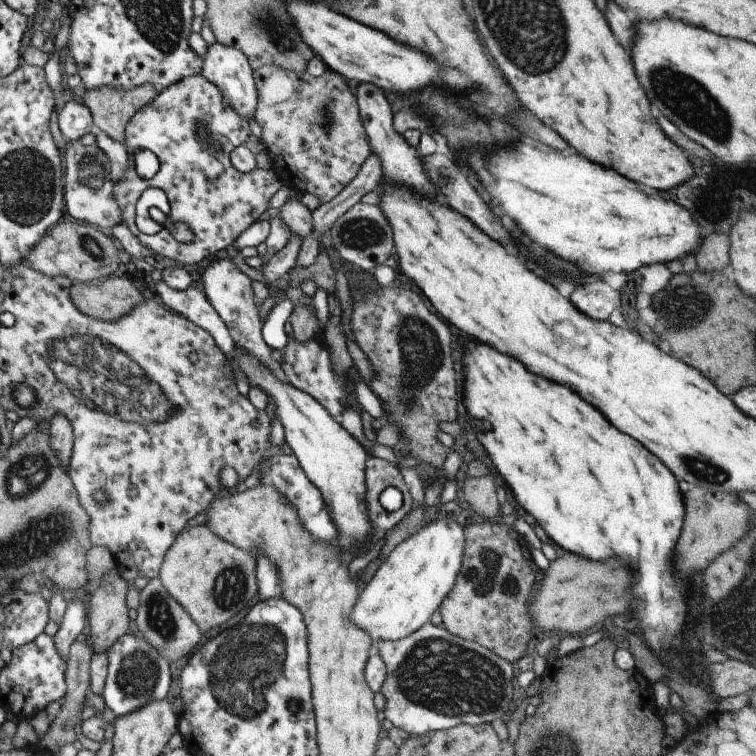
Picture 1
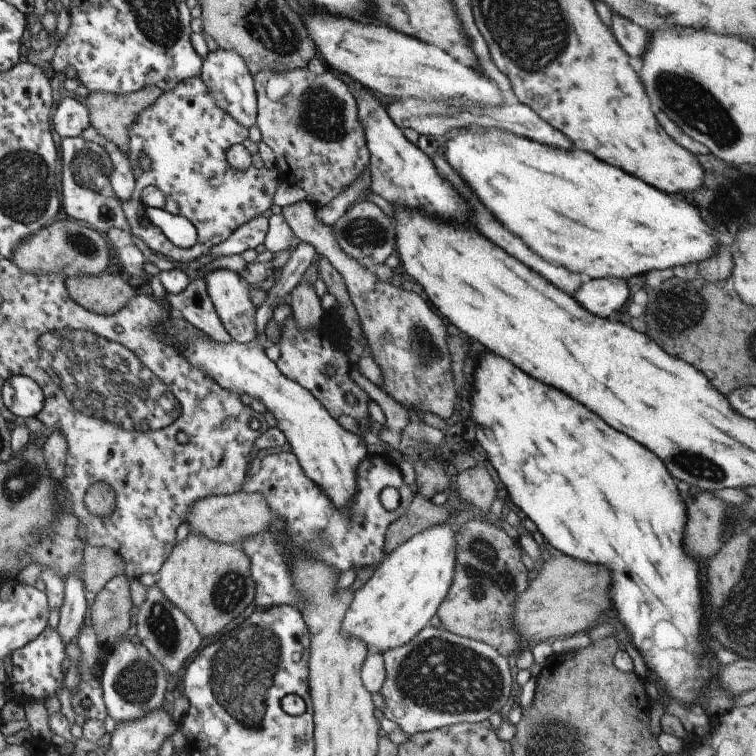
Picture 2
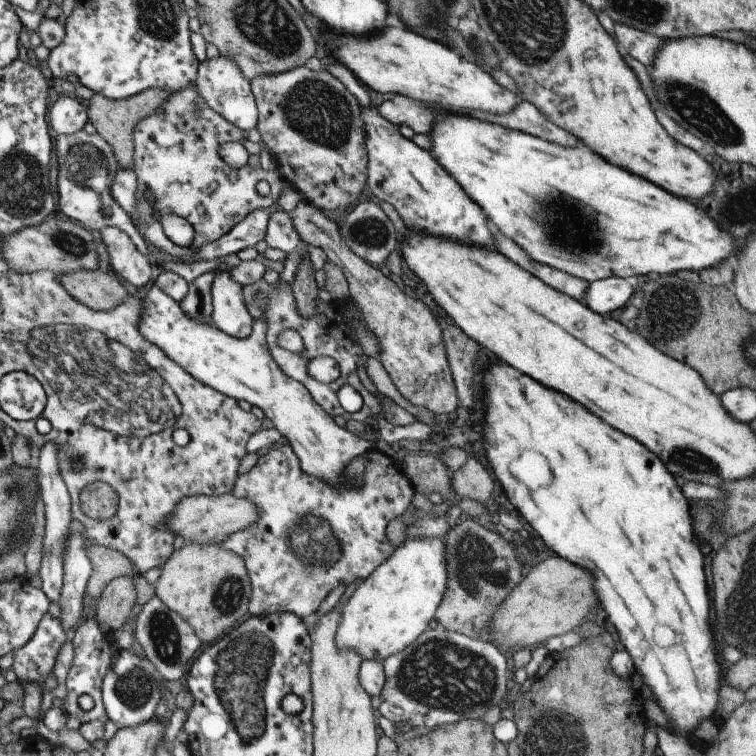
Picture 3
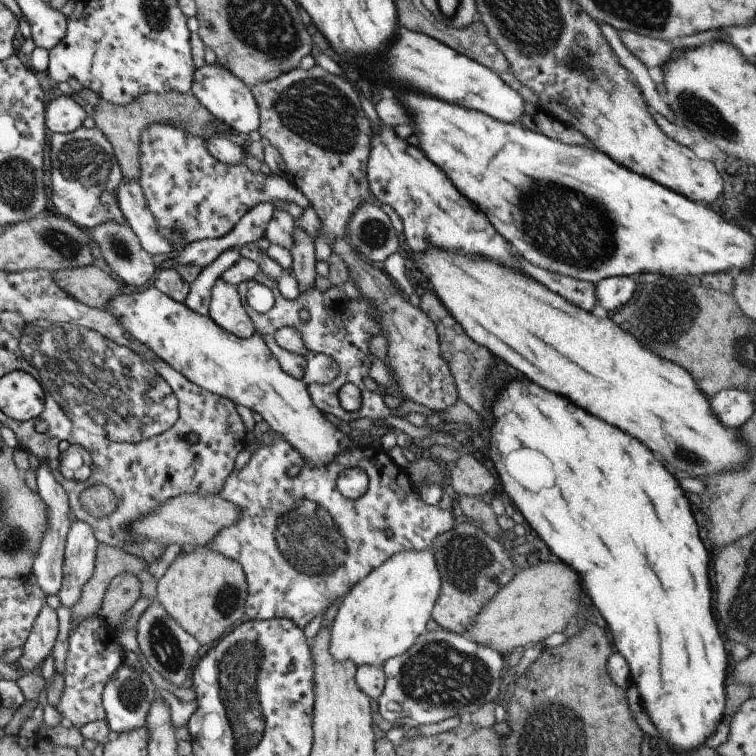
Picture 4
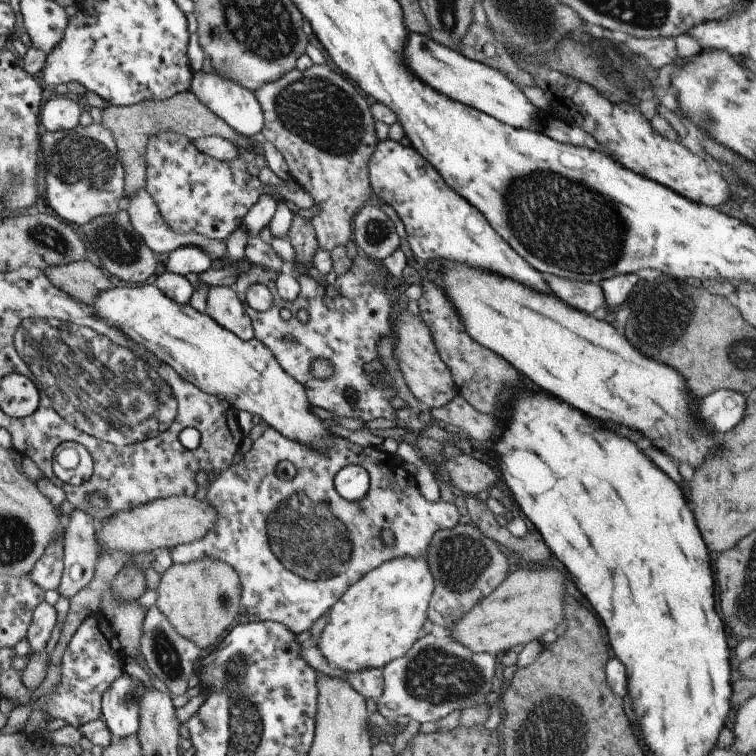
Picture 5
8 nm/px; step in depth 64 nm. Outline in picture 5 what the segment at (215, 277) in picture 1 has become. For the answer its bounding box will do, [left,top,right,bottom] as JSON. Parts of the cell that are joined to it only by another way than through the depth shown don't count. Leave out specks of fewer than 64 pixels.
[206,287,255,341]

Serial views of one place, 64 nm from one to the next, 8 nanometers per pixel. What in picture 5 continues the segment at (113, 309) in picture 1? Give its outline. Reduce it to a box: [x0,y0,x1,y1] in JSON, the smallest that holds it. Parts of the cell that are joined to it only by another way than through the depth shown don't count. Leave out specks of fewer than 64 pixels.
[44,259,113,306]

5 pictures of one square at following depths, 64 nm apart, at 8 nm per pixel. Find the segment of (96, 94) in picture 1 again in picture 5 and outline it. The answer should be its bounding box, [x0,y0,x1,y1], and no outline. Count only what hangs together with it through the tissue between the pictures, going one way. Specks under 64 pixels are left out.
[102,91,255,201]

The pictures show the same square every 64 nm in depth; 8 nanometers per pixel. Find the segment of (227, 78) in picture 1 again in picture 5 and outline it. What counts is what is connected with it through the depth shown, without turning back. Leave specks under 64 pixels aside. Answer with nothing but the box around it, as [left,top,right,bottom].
[190,72,264,138]

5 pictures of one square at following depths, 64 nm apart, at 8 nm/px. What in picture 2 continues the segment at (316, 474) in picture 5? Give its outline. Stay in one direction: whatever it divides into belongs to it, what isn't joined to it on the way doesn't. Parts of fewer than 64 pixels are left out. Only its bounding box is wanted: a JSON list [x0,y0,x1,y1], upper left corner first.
[240,451,414,612]

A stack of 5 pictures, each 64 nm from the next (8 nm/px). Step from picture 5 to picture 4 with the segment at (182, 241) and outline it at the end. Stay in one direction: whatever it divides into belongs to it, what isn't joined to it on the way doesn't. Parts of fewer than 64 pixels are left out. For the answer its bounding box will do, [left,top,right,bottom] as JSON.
[116,180,174,259]

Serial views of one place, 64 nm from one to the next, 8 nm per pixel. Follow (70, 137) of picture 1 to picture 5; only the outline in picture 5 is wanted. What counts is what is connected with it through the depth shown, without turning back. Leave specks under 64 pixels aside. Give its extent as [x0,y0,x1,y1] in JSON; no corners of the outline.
[40,96,80,132]

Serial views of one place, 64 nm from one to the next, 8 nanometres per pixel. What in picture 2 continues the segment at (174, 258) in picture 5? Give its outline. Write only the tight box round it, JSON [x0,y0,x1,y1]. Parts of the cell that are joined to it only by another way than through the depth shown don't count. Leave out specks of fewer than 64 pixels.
[209,215,269,256]

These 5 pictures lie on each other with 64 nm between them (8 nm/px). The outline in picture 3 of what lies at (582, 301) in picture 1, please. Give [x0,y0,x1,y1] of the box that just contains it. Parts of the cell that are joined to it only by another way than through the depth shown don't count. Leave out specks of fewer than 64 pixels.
[584,278,634,314]

